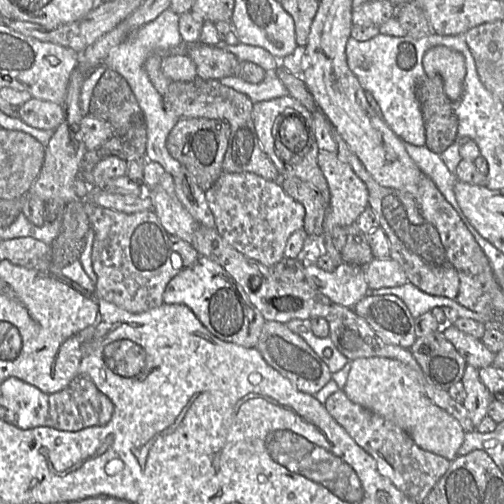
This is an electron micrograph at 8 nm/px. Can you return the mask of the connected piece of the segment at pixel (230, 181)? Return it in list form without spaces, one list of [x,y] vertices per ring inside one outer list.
[[[222,173],[205,198],[215,219],[218,234],[231,247],[246,257],[273,267],[284,258],[286,243],[291,234],[303,228],[305,208],[287,195],[280,182],[266,180],[254,173]]]

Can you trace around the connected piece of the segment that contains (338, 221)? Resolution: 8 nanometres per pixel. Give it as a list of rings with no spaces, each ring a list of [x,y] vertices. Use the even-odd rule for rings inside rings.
[[[321,150],[318,154],[318,165],[327,180],[330,193],[327,213],[323,223],[321,245],[323,253],[327,253],[339,265],[344,262],[342,261],[341,252],[336,249],[333,243],[331,232],[337,226],[348,227],[356,222],[359,215],[368,207],[368,190],[365,183],[355,174],[352,167],[348,163],[343,162],[337,153]]]

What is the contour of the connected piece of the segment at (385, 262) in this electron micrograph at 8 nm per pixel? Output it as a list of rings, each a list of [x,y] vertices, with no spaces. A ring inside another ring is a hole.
[[[374,258],[364,267],[365,278],[370,290],[399,287],[408,282],[403,268],[393,259]]]

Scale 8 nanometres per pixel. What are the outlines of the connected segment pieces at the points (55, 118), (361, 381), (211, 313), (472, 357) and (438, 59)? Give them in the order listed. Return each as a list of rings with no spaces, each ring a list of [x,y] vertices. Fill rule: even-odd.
[[[31,98],[19,106],[19,118],[34,128],[56,130],[65,118],[62,104]]]
[[[367,357],[351,362],[344,393],[352,402],[391,421],[414,440],[423,450],[450,461],[457,457],[465,432],[460,423],[435,405],[420,384],[417,373],[406,364],[391,358]]]
[[[203,256],[169,281],[163,293],[163,302],[187,306],[212,335],[246,348],[256,347],[265,323],[260,311],[234,279],[220,265]]]
[[[453,324],[443,328],[443,334],[454,345],[467,365],[479,370],[492,365],[495,354],[480,339],[465,334]]]
[[[446,46],[430,48],[423,57],[425,74],[439,77],[444,85],[444,91],[451,101],[460,99],[464,88],[466,65],[464,56]]]

